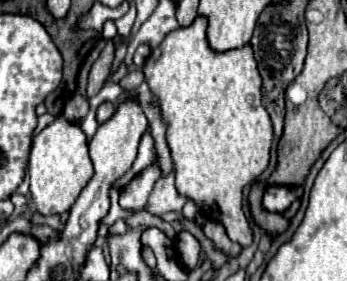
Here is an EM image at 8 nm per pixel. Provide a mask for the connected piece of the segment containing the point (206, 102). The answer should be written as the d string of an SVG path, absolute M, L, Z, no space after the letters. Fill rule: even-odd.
M198 16L192 26L170 32L162 44L152 50L144 64L144 78L156 96L160 116L166 124L166 142L174 162L176 190L192 200L206 216L218 210L218 222L224 224L230 240L250 246L252 230L242 212L242 188L256 180L268 166L272 144L272 122L262 106L262 80L250 46L242 50L214 52L206 40L206 18Z

